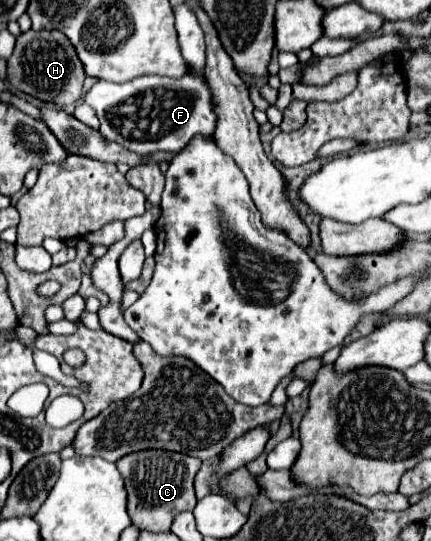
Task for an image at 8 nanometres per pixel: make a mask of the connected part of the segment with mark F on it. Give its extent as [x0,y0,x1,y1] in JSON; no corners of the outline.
[85,75,217,155]

